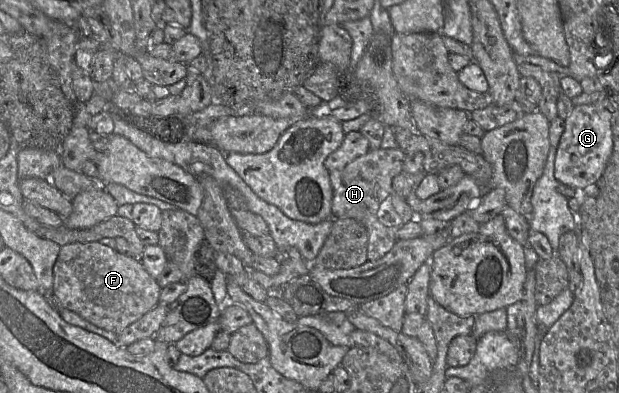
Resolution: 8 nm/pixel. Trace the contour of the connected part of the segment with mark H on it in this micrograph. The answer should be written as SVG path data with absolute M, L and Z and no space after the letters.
M399 148L370 149L341 169L329 172L333 191L332 218L352 218L360 222L368 233L367 260L382 258L397 241L397 231L416 213L406 199L399 196L392 187L393 178L403 172L402 165L406 154Z

